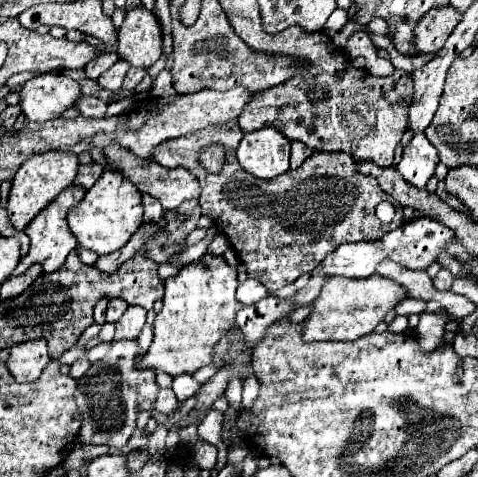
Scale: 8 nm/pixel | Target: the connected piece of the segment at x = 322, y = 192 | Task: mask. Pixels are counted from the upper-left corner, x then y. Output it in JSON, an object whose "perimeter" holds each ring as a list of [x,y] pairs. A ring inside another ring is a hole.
{"perimeter":[[[237,121],[209,125],[201,131],[165,141],[153,153],[153,159],[163,167],[181,165],[199,179],[203,215],[211,217],[217,231],[221,229],[227,235],[247,275],[261,281],[269,295],[295,283],[301,273],[315,269],[341,243],[379,241],[385,233],[403,225],[403,209],[397,203],[391,223],[385,225],[377,219],[375,207],[387,201],[389,195],[381,191],[375,177],[357,171],[351,155],[315,151],[295,171],[287,171],[271,181],[255,181],[255,177],[243,173],[235,159],[235,149],[241,139],[243,131]],[[207,145],[223,145],[225,149],[225,163],[219,173],[209,173],[199,161],[199,153]]]}

